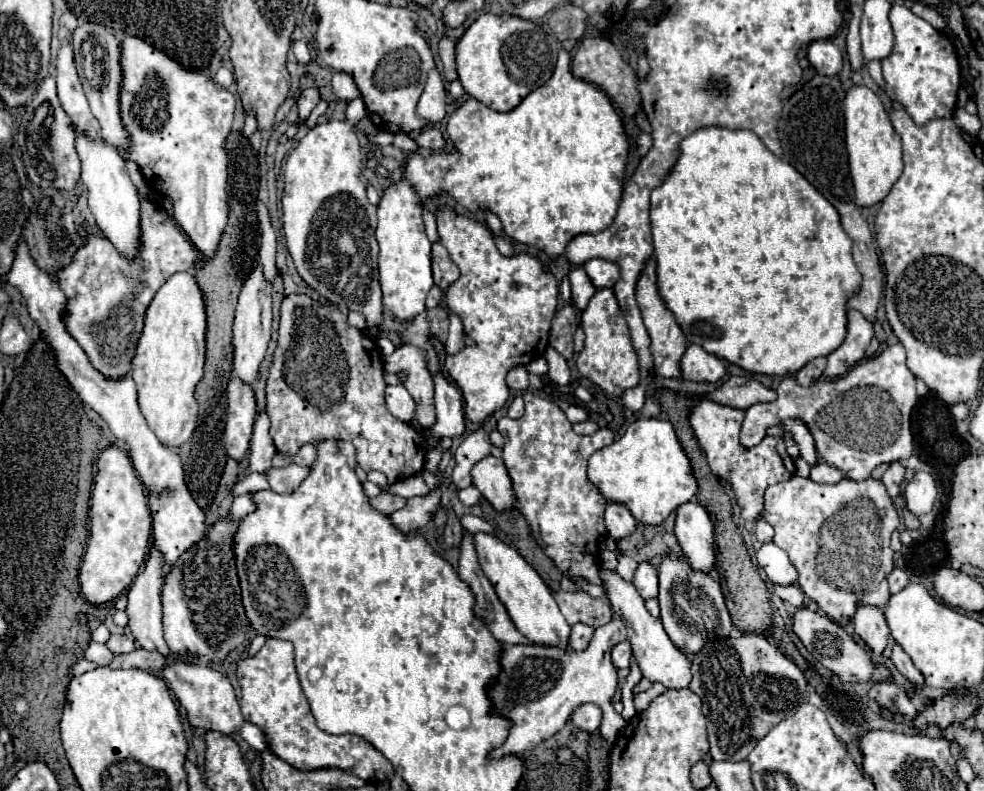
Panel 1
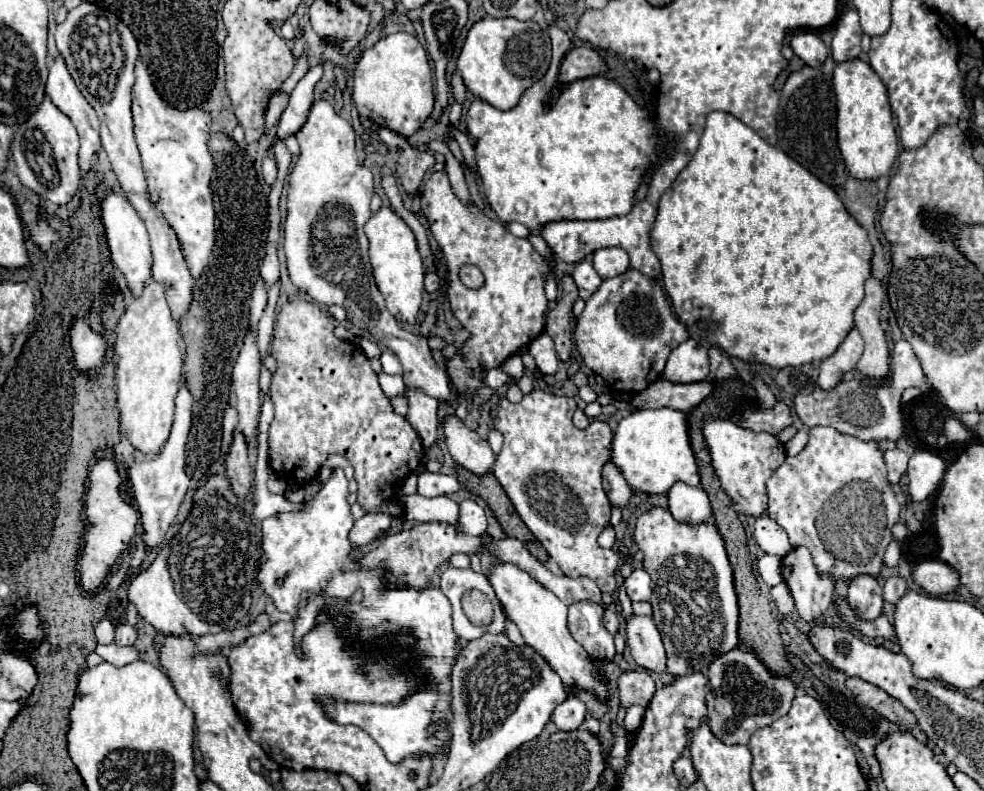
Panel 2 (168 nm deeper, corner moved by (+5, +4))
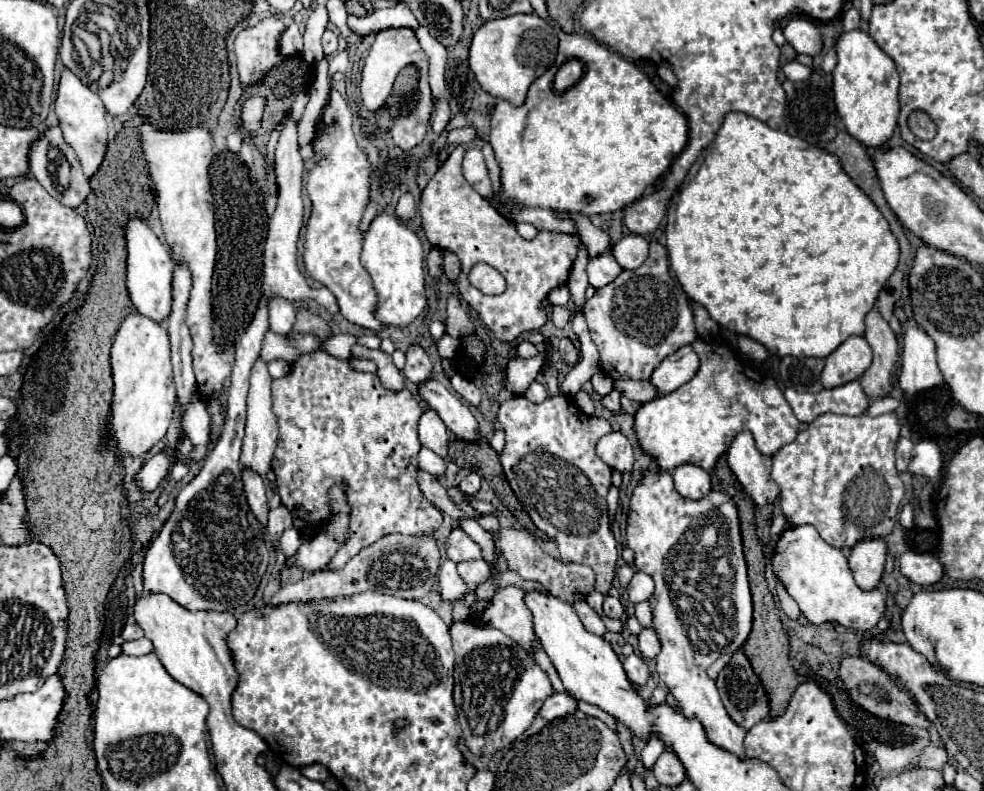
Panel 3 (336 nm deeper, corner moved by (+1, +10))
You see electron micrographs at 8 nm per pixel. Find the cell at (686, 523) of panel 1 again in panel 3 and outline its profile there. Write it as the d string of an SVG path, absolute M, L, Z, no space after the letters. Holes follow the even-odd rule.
M684 463L680 467L672 469L676 491L682 497L688 499L702 499L712 487L710 487L710 475L702 467L696 467L692 463Z

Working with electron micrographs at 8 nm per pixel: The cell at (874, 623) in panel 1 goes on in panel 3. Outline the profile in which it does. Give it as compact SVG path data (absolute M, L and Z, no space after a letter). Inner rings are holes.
M884 537L862 539L860 543L854 543L848 561L850 561L850 571L862 589L870 591L878 585L884 573L886 553L888 553L888 545Z

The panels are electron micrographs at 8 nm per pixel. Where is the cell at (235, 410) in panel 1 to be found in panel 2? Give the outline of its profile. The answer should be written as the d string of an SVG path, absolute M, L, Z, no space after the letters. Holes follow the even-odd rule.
M238 429L232 437L232 445L230 445L228 457L224 459L224 467L226 467L226 477L230 481L232 491L238 497L246 497L252 487L252 467L248 461L246 437Z

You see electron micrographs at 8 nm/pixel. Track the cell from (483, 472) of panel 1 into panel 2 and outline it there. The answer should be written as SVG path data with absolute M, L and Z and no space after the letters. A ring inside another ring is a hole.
M446 417L444 421L444 435L446 445L452 459L468 469L470 473L490 473L492 465L496 463L496 455L492 453L488 441L484 441L476 431L468 429L456 417Z

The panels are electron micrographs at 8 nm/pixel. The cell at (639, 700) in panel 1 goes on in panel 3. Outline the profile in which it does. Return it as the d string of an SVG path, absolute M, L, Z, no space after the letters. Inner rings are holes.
M742 651L720 671L716 685L728 715L746 731L768 717L768 695Z

